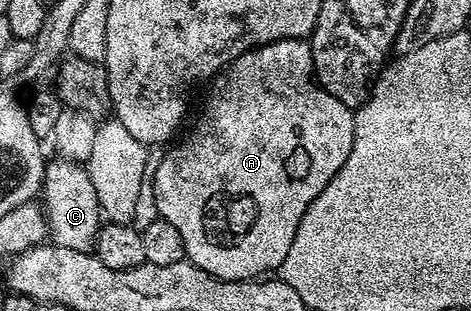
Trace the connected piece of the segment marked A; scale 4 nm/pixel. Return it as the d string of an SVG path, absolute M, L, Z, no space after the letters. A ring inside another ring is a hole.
M296 37L295 39L279 39L266 45L259 45L255 49L247 50L239 55L227 68L212 78L208 86L209 98L205 101L205 110L197 121L193 133L185 137L185 141L178 140L172 146L173 150L152 170L153 205L157 208L156 216L160 220L171 223L175 231L183 238L183 247L187 260L195 267L207 271L224 281L252 281L264 278L272 271L280 270L283 259L287 259L287 251L291 251L291 242L295 239L295 231L299 231L299 219L307 215L307 207L315 203L319 191L335 179L339 167L347 163L347 155L351 155L351 147L355 139L354 110L348 109L335 95L331 95L313 76L313 52L309 41Z

